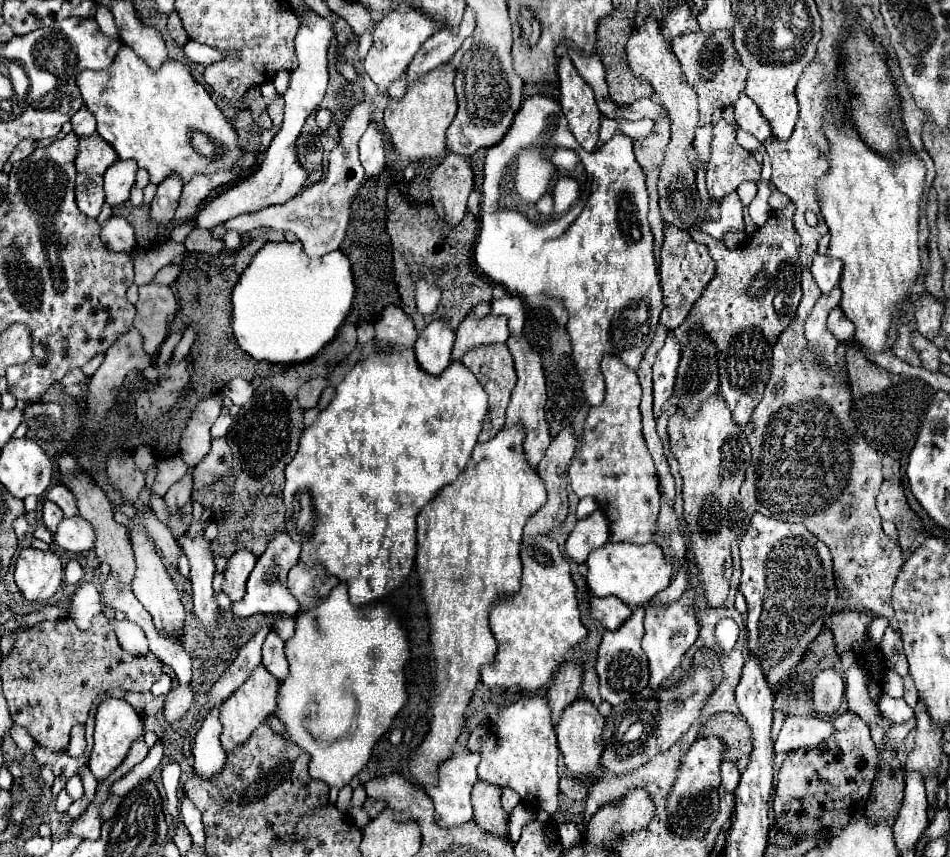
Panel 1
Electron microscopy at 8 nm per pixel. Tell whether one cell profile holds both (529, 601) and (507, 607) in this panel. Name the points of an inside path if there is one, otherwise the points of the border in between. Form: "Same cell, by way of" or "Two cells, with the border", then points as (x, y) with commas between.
Same cell, by way of (520, 611)

